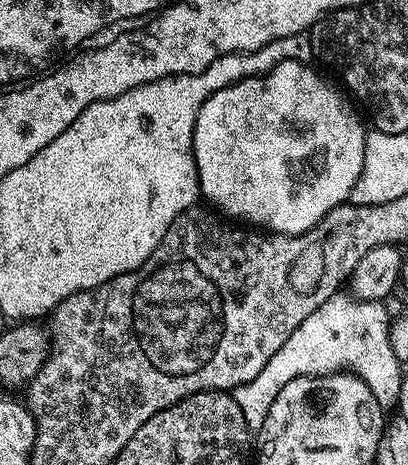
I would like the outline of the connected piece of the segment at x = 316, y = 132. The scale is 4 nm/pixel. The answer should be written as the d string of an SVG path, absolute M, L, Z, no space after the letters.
M284 59L264 75L251 75L247 79L241 79L238 83L232 83L230 87L219 89L199 109L193 130L193 160L197 163L197 182L200 194L204 198L206 195L218 207L216 208L218 212L226 211L226 213L221 213L228 216L230 220L240 221L242 224L252 225L254 228L264 229L266 232L276 233L281 237L304 235L306 231L317 226L329 211L344 204L348 200L355 181L359 181L359 173L363 169L367 127L361 124L361 119L357 116L358 108L352 102L349 104L327 80L321 79L320 75L309 65L308 62L298 59Z

